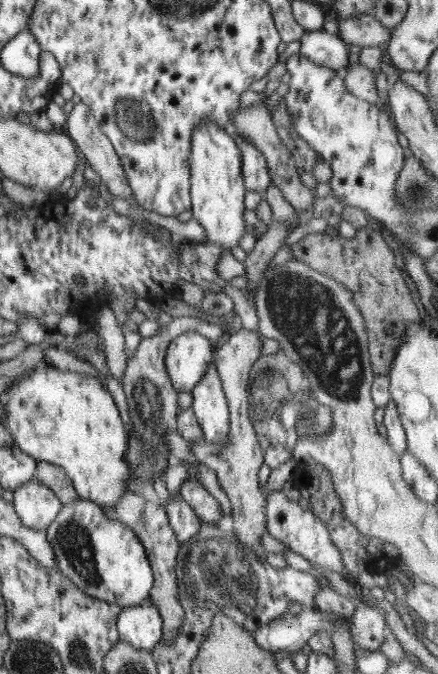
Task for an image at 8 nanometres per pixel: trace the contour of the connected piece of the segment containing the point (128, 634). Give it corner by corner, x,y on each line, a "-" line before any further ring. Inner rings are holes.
154,604
124,607
117,618
119,640
138,651
159,646
163,638
163,618

